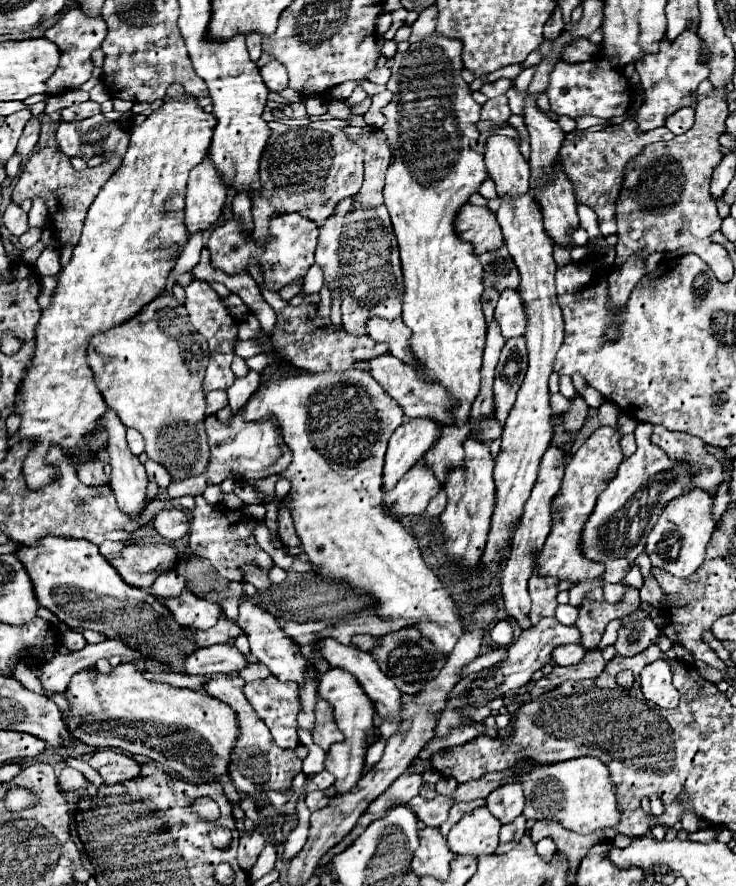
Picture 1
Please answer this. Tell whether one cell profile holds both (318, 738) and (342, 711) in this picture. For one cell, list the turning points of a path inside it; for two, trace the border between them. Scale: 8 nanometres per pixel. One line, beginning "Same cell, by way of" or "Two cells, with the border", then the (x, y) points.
Two cells, with the border (318, 698), (326, 700), (332, 706), (333, 720), (344, 736), (342, 742), (331, 744), (327, 751)

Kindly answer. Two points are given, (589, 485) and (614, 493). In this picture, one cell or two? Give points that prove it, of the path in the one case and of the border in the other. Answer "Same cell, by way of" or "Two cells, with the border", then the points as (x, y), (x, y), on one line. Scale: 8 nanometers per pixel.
Two cells, with the border (580, 540), (583, 537), (585, 524), (595, 509), (599, 494), (607, 488), (610, 479), (615, 477), (616, 469), (619, 468), (624, 457)

